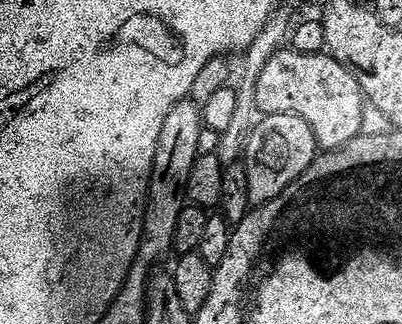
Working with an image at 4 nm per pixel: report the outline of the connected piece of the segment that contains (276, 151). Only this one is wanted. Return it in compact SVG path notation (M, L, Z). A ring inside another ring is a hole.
M283 113L266 116L263 125L271 129L259 155L261 173L252 172L249 176L249 202L261 206L279 196L298 176L312 165L319 153L319 137L305 118L299 114Z

